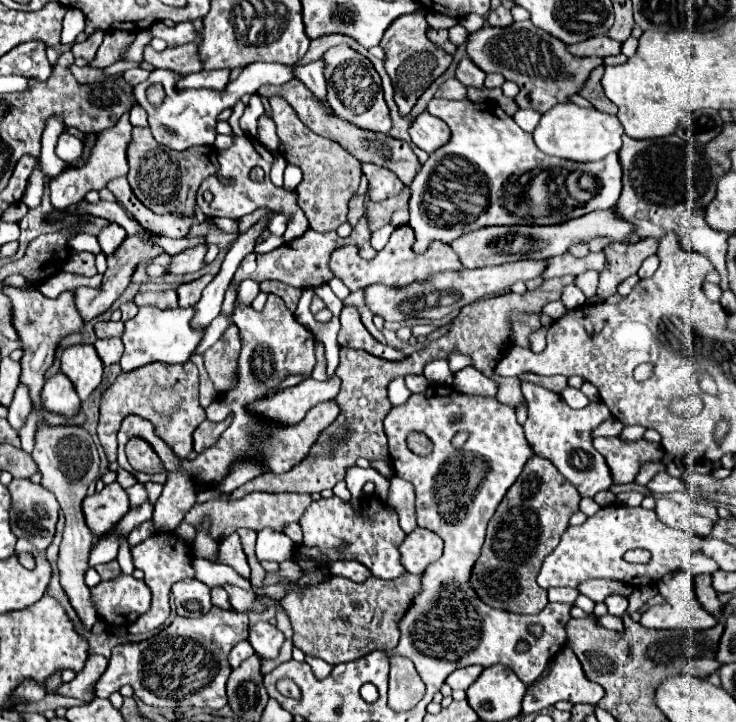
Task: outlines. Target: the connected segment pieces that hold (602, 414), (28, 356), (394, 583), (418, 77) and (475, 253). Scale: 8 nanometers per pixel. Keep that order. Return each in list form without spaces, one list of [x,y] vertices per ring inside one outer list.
[[[522,384],[522,394],[528,400],[528,420],[524,424],[526,438],[536,456],[548,458],[570,480],[580,496],[596,496],[610,488],[610,472],[596,448],[592,446],[592,430],[611,417],[607,406],[601,401],[592,401],[586,408],[570,408],[558,394],[546,392],[546,388],[534,388],[534,384]]]
[[[4,286],[2,294],[6,294],[12,300],[12,324],[16,328],[18,338],[20,338],[22,348],[24,348],[24,356],[20,360],[20,364],[22,364],[20,382],[24,386],[28,386],[32,404],[34,404],[34,408],[40,410],[42,408],[40,392],[42,392],[42,386],[46,382],[46,370],[54,362],[56,348],[58,348],[62,338],[66,338],[72,332],[80,332],[84,322],[82,322],[78,310],[74,306],[74,294],[72,292],[62,292],[58,298],[46,298],[38,288],[20,290],[14,286]]]
[[[404,572],[398,580],[380,580],[372,576],[362,584],[328,576],[326,581],[316,586],[302,588],[292,580],[282,578],[280,584],[288,588],[282,606],[292,622],[294,646],[306,656],[322,658],[332,666],[358,660],[374,650],[392,650],[400,638],[400,620],[412,606],[414,596],[420,592],[420,580],[422,574],[410,572]]]
[[[414,12],[414,14],[406,14],[406,16],[400,16],[398,20],[394,20],[390,24],[390,28],[384,32],[384,38],[380,42],[380,46],[386,52],[384,68],[392,80],[392,86],[394,86],[394,102],[396,102],[402,116],[410,114],[410,110],[414,108],[414,104],[422,96],[422,92],[438,76],[442,76],[448,70],[448,66],[452,64],[452,56],[448,52],[440,50],[428,38],[428,30],[430,30],[430,26],[428,26],[424,14]]]
[[[610,208],[604,212],[590,212],[556,226],[486,226],[480,230],[466,232],[458,240],[454,240],[450,248],[456,252],[456,256],[460,256],[464,268],[484,268],[484,266],[496,266],[496,264],[506,264],[506,262],[526,260],[526,258],[534,258],[534,260],[552,258],[564,254],[572,242],[576,240],[588,242],[592,236],[598,234],[612,236],[616,240],[638,242],[638,236],[632,232],[632,226],[624,220],[616,220],[616,214]]]

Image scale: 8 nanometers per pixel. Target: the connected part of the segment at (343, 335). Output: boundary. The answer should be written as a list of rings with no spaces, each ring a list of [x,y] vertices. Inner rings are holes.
[[[344,306],[342,314],[340,314],[340,324],[342,324],[340,332],[338,332],[338,344],[340,346],[364,350],[364,352],[378,356],[378,358],[384,358],[384,360],[404,360],[404,352],[394,350],[386,344],[380,344],[370,336],[370,332],[360,322],[360,314],[356,308]]]

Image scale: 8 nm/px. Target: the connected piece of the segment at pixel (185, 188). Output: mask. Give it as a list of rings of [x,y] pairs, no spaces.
[[[134,128],[132,130],[132,142],[128,146],[128,164],[130,164],[130,186],[136,194],[136,198],[150,208],[154,214],[166,214],[174,212],[180,216],[190,216],[196,220],[196,192],[200,184],[218,172],[218,150],[214,146],[192,146],[188,150],[176,152],[170,148],[164,148],[158,144],[150,128]]]

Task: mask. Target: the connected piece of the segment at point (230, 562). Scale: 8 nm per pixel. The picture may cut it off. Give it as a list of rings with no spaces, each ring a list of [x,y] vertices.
[[[230,534],[228,538],[224,538],[218,544],[216,562],[234,568],[242,578],[250,578],[250,568],[246,564],[246,554],[242,552],[242,544],[240,544],[240,536],[238,534]]]

